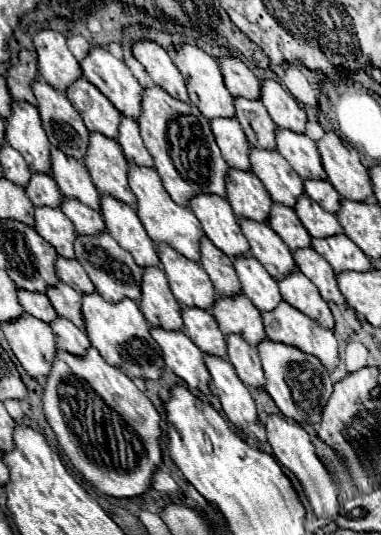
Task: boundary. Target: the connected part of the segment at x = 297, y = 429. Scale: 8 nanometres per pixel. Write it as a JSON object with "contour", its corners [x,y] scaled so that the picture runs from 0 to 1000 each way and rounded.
{"contour":[[[703,776],[703,783],[698,783],[698,813],[703,813],[703,828],[714,836],[719,854],[782,892],[782,899],[787,899],[787,907],[793,907],[793,914],[798,914],[829,966],[877,970],[887,963],[887,951],[892,951],[892,944],[887,944],[887,914],[882,914],[866,884],[856,880],[856,873],[829,854],[824,832],[814,828],[808,809],[782,791],[766,791],[766,787],[756,787],[756,783],[735,779],[735,776]]]}

